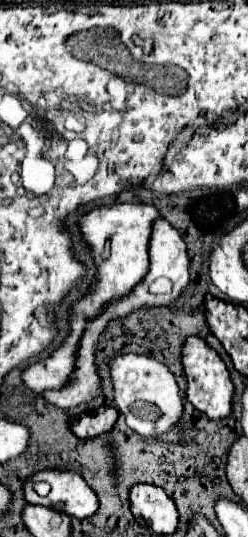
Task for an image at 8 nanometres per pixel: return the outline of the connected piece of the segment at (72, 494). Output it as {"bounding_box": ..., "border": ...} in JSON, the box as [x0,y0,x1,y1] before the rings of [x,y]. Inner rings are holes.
{"bounding_box":[22,469,98,519],"border":[[[44,469],[44,471],[30,475],[26,479],[26,483],[22,485],[22,491],[24,491],[24,499],[28,503],[44,505],[44,507],[62,511],[62,513],[66,513],[70,517],[78,517],[78,519],[86,519],[86,517],[94,515],[98,509],[98,499],[94,495],[94,491],[88,487],[88,483],[78,473]],[[38,479],[50,483],[52,491],[48,497],[36,495],[32,491],[32,487],[28,485]]]}

